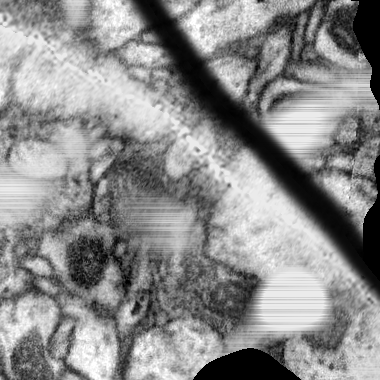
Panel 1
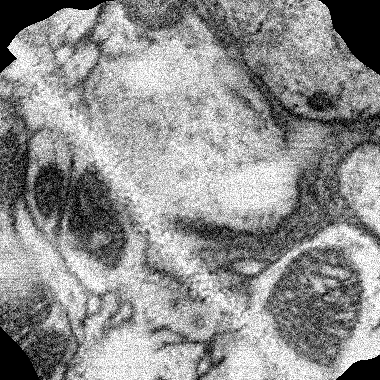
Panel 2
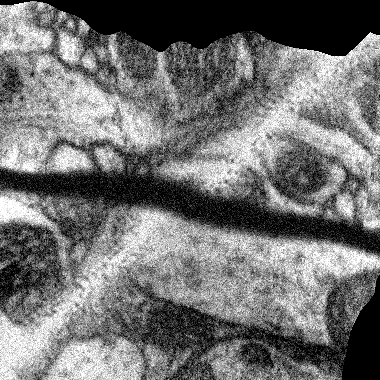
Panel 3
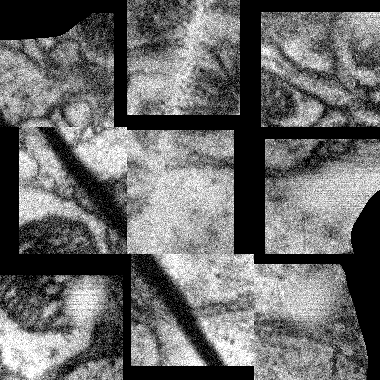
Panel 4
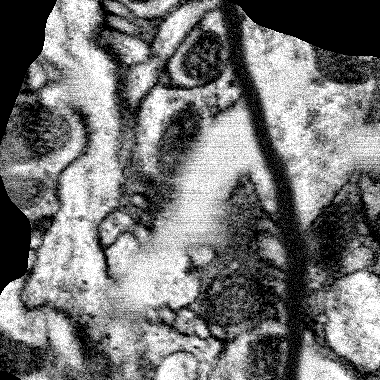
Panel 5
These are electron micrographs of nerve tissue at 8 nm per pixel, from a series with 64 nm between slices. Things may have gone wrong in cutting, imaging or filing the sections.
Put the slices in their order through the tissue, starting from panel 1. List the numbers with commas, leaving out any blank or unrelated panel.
1, 5, 3, 4, 2

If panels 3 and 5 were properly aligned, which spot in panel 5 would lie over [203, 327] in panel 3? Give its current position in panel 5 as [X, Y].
[339, 214]

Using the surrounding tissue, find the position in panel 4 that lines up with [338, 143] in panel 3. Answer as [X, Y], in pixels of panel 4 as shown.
[318, 82]

